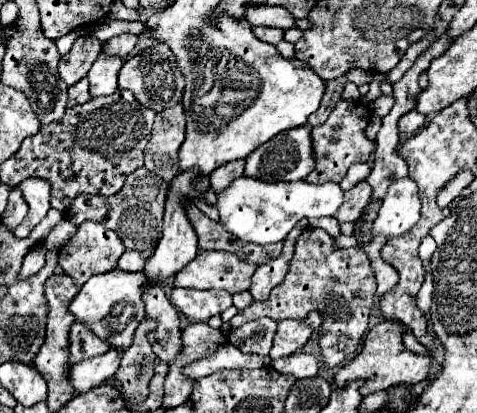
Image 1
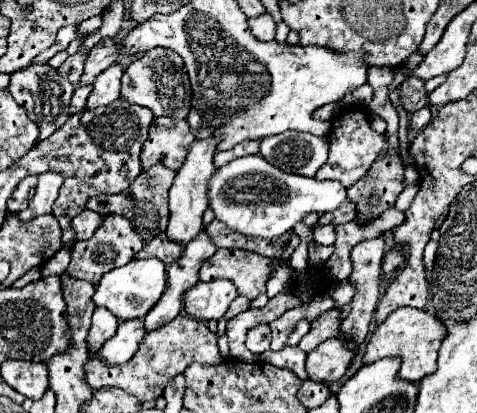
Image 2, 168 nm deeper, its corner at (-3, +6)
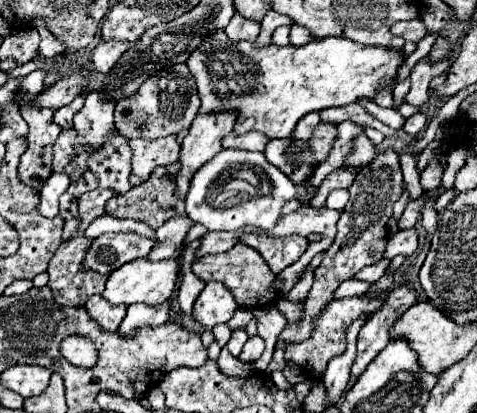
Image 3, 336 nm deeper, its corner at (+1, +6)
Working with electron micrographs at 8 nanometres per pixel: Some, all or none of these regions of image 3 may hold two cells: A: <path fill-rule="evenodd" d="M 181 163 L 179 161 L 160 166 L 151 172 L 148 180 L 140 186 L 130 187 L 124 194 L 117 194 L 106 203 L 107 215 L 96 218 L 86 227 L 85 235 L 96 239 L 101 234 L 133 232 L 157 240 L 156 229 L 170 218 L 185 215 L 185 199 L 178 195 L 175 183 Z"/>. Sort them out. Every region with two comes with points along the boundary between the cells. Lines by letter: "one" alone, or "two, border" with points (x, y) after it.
A: two, border (107, 215), (139, 219), (149, 225), (154, 231)

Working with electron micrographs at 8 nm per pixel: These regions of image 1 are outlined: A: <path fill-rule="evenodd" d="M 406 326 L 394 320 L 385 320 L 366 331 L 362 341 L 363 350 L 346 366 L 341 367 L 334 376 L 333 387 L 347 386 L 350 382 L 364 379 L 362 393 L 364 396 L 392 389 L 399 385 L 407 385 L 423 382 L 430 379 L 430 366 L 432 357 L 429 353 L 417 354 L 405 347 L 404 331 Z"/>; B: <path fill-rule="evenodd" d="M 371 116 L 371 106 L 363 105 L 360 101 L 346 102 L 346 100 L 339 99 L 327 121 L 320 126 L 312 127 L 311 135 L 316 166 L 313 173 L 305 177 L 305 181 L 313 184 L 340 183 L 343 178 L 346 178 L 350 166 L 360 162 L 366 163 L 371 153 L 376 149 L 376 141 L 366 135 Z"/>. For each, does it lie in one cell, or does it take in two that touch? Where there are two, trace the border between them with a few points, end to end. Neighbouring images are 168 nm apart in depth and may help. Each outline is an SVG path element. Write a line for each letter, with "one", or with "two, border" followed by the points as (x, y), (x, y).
A: one
B: one

